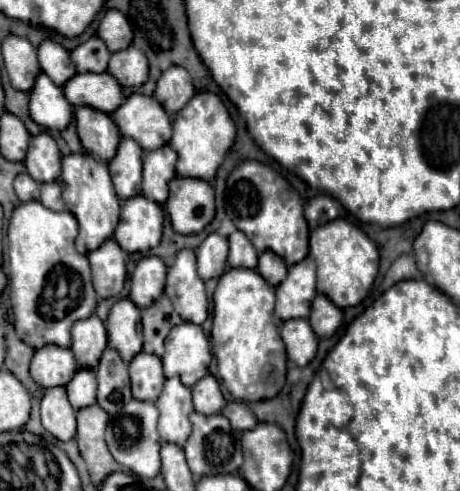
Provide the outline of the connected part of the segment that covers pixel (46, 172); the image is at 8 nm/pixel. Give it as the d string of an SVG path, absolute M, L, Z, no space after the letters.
M40 133L30 139L30 149L24 159L26 171L34 181L58 181L60 179L60 149L48 133Z

